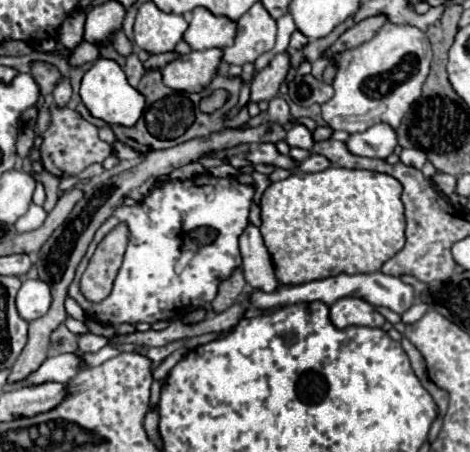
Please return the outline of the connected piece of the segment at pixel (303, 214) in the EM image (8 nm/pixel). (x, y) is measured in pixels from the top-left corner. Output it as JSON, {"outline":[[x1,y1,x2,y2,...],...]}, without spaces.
{"outline":[[334,165,318,173,292,173,288,179,272,183,260,201,260,231,278,281,284,285,302,285,302,281,336,277,338,273,356,275,380,271,382,265,404,247,404,207,400,193,400,181,386,173]]}

